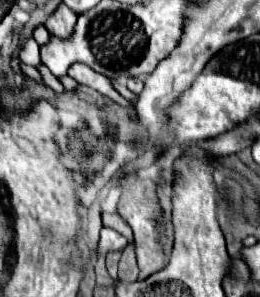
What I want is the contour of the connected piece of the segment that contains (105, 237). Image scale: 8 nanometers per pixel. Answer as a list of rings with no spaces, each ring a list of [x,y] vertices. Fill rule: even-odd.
[[[102,227],[100,241],[96,247],[96,257],[106,255],[110,251],[122,251],[126,245],[128,245],[128,239],[124,235],[120,235],[118,231],[112,231],[110,227]]]

